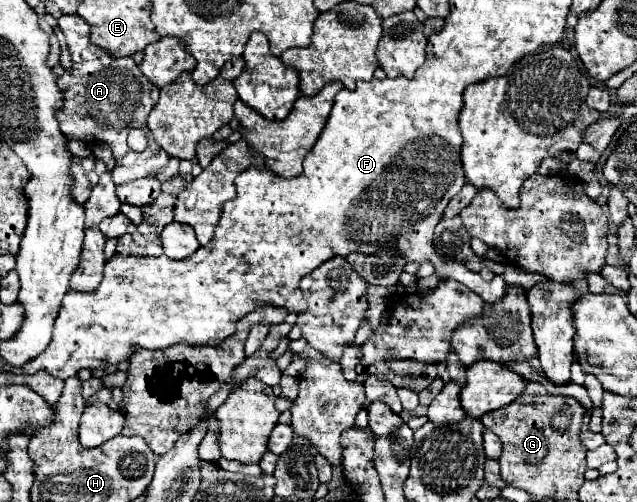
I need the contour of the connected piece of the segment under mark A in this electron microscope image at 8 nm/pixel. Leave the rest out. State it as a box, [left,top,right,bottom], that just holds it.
[58,16,170,186]

